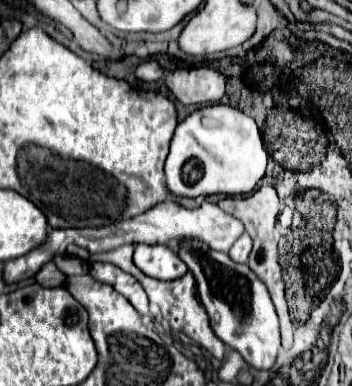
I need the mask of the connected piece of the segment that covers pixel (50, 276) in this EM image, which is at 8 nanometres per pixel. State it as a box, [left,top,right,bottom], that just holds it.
[36,261,66,286]

